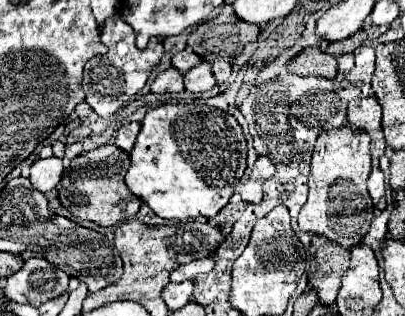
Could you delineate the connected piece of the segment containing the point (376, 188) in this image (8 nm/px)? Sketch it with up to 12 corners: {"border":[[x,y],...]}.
{"border":[[377,166],[371,170],[367,184],[373,206],[385,210],[385,182]]}

